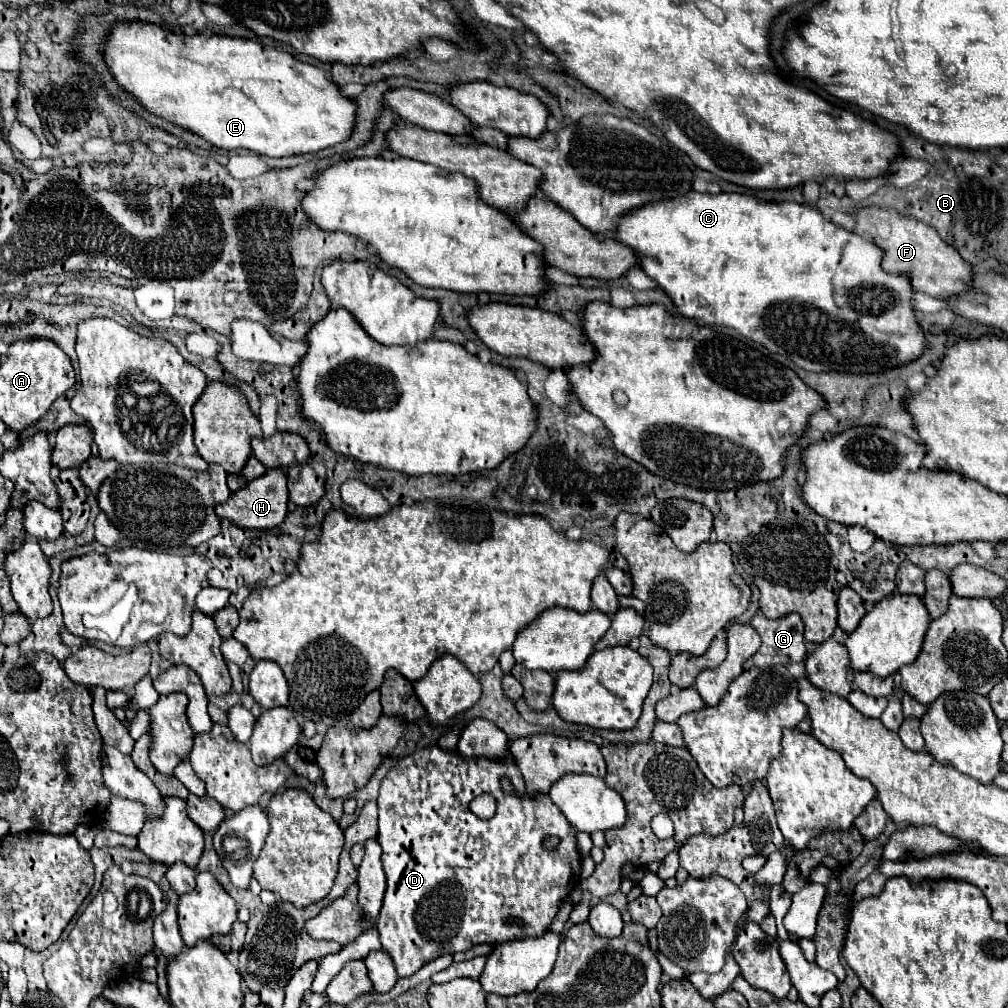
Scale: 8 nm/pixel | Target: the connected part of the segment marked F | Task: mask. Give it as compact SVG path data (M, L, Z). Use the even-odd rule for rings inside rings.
M864 207L856 211L854 221L856 221L854 233L872 235L874 245L884 251L882 257L884 271L908 275L914 291L932 295L936 299L946 299L958 295L960 291L970 289L972 277L970 265L962 261L962 257L946 241L942 241L940 235L930 225L880 207Z

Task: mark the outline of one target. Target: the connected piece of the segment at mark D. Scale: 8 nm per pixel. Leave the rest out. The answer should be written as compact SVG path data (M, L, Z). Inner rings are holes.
M426 745L424 749L400 759L390 771L388 775L382 779L380 785L380 795L378 795L378 809L380 809L380 821L378 821L378 843L382 845L382 865L384 865L384 873L386 873L386 895L384 895L384 905L380 909L378 915L378 933L380 933L380 941L384 951L392 957L396 971L400 977L410 977L414 975L420 967L424 967L428 961L444 955L444 953L456 953L456 951L466 951L472 945L478 943L506 943L506 941L514 941L514 939L526 939L526 937L540 937L548 931L550 923L554 921L560 903L570 895L570 891L578 885L580 881L580 863L582 857L578 853L576 847L576 829L574 825L570 825L570 821L564 817L564 813L560 813L560 809L556 805L552 805L550 795L546 793L536 793L536 795L528 795L526 793L526 783L522 779L520 767L510 761L510 759L488 759L488 757L470 757L464 759L460 757L456 751L444 751L438 745ZM498 777L510 777L516 791L522 791L522 795L504 795L502 791L498 791L496 787L496 779ZM482 793L492 793L498 801L498 809L496 815L492 819L478 819L470 809L468 803L482 795ZM544 835L556 835L560 839L558 847L548 853L542 849L542 839ZM508 917L518 917L522 921L522 925L506 925Z

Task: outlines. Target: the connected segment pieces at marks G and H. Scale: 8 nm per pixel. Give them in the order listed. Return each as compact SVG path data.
M758 613L750 625L758 631L762 645L758 653L744 663L744 669L770 667L778 663L788 665L806 659L804 625L796 613L782 619L766 619Z
M270 469L262 477L250 481L238 493L232 493L226 503L216 505L216 515L220 519L232 521L236 527L242 529L272 529L286 519L288 513L288 487L286 487L286 473Z

